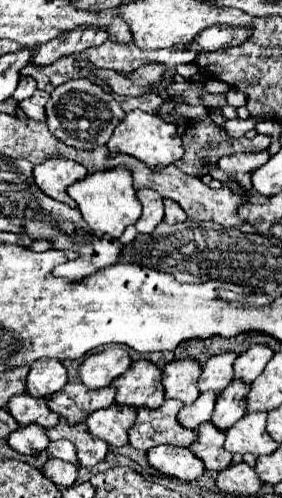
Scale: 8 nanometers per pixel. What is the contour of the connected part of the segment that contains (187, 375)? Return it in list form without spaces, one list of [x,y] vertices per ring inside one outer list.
[[[185,357],[181,361],[171,361],[163,367],[163,387],[165,397],[173,397],[191,405],[197,397],[197,379],[201,375],[201,365],[193,357]]]

